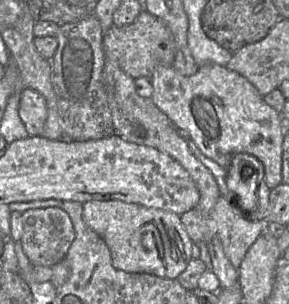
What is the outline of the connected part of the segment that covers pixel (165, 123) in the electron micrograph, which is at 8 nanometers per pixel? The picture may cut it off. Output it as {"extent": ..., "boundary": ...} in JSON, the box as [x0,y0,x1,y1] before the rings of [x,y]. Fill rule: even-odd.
{"extent":[102,58,222,214],"boundary":[[[105,58],[102,77],[115,135],[131,143],[153,147],[180,163],[189,173],[200,193],[199,203],[193,209],[197,209],[202,214],[209,214],[222,196],[219,184],[211,171],[195,157],[188,138],[151,99],[143,98],[136,92],[134,78],[126,74],[116,61]]]}

